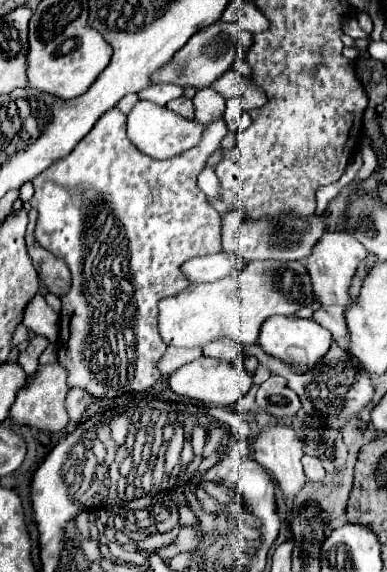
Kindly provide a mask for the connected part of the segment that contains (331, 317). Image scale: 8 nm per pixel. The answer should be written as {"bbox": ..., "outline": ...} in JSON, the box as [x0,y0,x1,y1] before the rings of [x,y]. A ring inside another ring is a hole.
{"bbox":[312,305,346,347],"outline":[[[328,305],[328,309],[320,307],[318,311],[314,311],[312,319],[316,323],[320,323],[322,327],[326,327],[334,335],[334,341],[340,347],[344,347],[344,341],[346,341],[346,321],[344,321],[344,309],[340,309],[340,305]]]}

